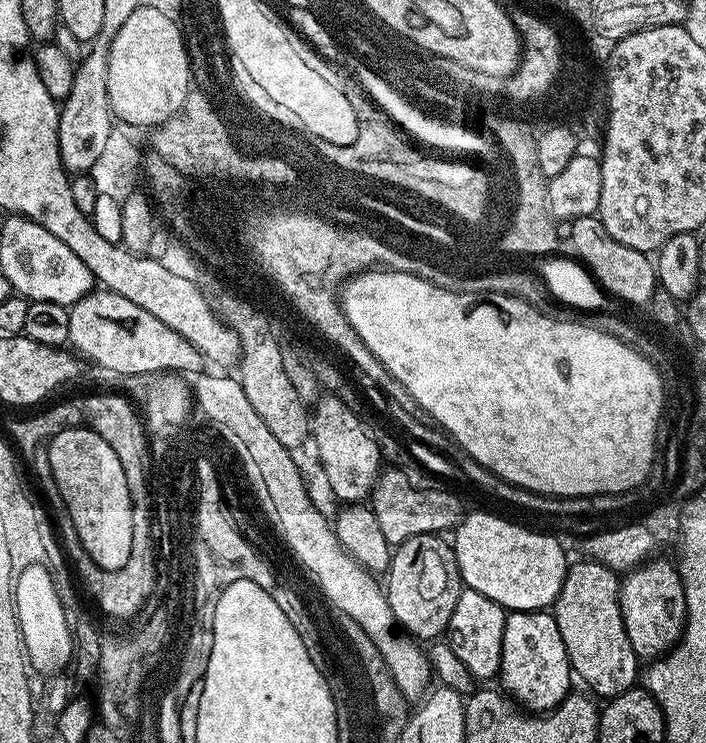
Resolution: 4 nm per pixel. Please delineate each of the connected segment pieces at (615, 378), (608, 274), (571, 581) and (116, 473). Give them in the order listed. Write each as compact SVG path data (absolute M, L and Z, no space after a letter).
M369 270L353 276L343 285L339 303L350 326L386 370L413 395L419 411L433 416L432 420L460 445L461 452L476 459L506 482L528 491L541 492L545 496L592 496L601 492L627 493L628 488L639 489L647 480L658 449L655 431L658 414L663 406L663 382L653 361L630 350L630 346L618 342L618 338L610 338L610 334L598 334L598 330L590 330L586 326L574 326L574 322L554 322L554 318L546 318L546 314L534 310L534 306L513 296L494 294L490 290L452 292L420 277L391 270Z
M599 215L579 216L571 221L568 236L576 250L575 259L587 268L609 297L625 300L628 304L647 305L658 291L656 265L645 253L634 250L630 246L622 246L602 226Z
M580 558L569 567L554 605L558 634L562 634L568 664L579 679L581 676L593 688L591 691L597 697L611 698L637 687L642 672L641 661L634 646L630 646L630 638L626 638L626 626L622 622L620 581L617 573L598 561Z
M83 426L78 428L63 428L57 436L47 441L49 466L53 472L54 482L65 500L69 516L73 519L81 544L88 552L91 563L105 573L115 574L126 566L130 558L132 545L132 499L126 482L126 474L122 470L122 462L118 462L118 454L110 450L107 442L93 429Z

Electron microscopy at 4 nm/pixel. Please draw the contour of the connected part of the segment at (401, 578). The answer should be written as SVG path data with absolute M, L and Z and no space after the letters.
M432 532L416 534L413 538L408 538L393 549L392 560L386 569L388 580L385 579L384 582L384 593L392 616L409 637L420 642L432 640L439 635L441 637L447 631L450 617L454 614L454 608L464 589L457 566L456 552L451 543L444 539L446 538L443 535Z

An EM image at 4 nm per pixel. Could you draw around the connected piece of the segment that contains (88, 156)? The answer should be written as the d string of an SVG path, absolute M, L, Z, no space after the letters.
M107 51L92 52L84 61L75 65L74 86L62 101L58 122L58 146L62 166L70 174L91 173L94 162L101 157L105 143L109 140L114 125L112 107L108 105L106 94L106 74L108 73Z

